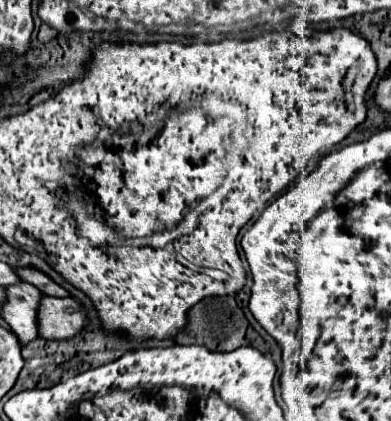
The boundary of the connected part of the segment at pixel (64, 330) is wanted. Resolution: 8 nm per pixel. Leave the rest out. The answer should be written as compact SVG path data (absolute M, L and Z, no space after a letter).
M45 297L39 307L43 339L71 339L87 325L87 311L73 297Z

